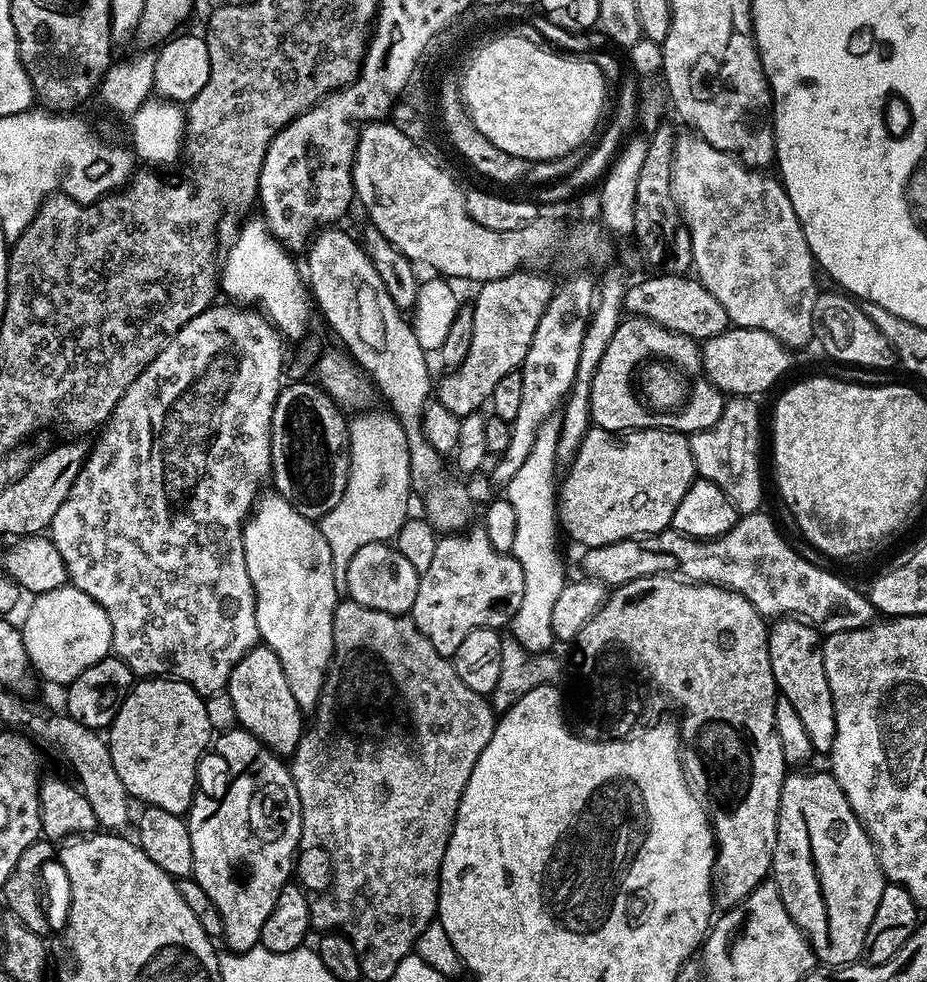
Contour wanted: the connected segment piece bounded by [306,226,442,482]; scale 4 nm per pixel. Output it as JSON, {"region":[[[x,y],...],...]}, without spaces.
{"region":[[[328,226],[312,237],[307,252],[306,284],[315,307],[316,304],[320,307],[325,322],[336,331],[348,355],[370,377],[375,391],[384,395],[385,402],[389,404],[387,407],[403,424],[408,435],[413,481],[430,479],[439,470],[442,461],[442,456],[424,437],[422,427],[424,407],[434,392],[434,376],[432,380],[428,373],[429,357],[424,348],[418,346],[411,323],[405,313],[396,307],[375,263],[356,236],[354,238],[350,233],[343,232],[340,226]]]}

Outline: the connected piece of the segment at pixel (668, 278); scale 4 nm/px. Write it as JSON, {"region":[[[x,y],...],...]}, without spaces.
{"region":[[[648,274],[637,284],[629,283],[624,290],[624,312],[641,316],[643,320],[654,322],[666,330],[686,334],[697,342],[703,342],[722,334],[730,326],[722,302],[706,290],[699,280],[688,274]]]}

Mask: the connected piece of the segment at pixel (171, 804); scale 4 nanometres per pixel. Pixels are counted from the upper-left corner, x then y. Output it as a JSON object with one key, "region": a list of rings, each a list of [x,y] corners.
{"region":[[[144,678],[139,682],[133,683],[132,688],[128,692],[128,697],[121,702],[120,708],[116,712],[116,717],[113,718],[106,732],[112,765],[122,782],[122,786],[127,790],[129,797],[136,799],[137,796],[142,802],[141,805],[170,810],[170,814],[174,814],[175,816],[184,816],[188,809],[192,807],[192,798],[198,792],[198,788],[196,788],[196,767],[199,766],[200,759],[204,756],[204,751],[207,748],[209,751],[210,741],[214,736],[214,729],[210,726],[210,718],[206,718],[206,706],[204,702],[205,697],[201,696],[190,685],[181,680],[171,678]]]}

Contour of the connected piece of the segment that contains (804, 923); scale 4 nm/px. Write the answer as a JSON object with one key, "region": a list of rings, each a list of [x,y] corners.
{"region":[[[792,770],[787,773],[782,782],[782,798],[780,799],[780,813],[778,814],[778,834],[776,835],[776,845],[772,855],[771,879],[776,881],[778,890],[782,894],[782,902],[794,918],[794,922],[802,929],[808,942],[812,946],[812,951],[816,953],[816,959],[824,966],[839,966],[842,964],[854,964],[861,959],[866,942],[866,930],[870,930],[870,922],[874,922],[874,910],[878,910],[878,898],[882,898],[882,890],[886,883],[884,871],[880,869],[880,857],[878,849],[872,843],[872,837],[864,828],[864,823],[860,817],[854,814],[850,802],[844,793],[844,785],[839,779],[836,780],[828,772],[804,772],[808,770]]]}

